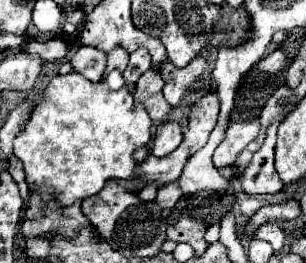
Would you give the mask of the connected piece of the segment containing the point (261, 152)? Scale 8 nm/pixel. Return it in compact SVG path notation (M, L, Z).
M273 120L267 128L267 138L263 146L255 152L251 164L241 174L241 190L245 194L277 194L283 190L283 182L273 166L275 162L275 140L277 140L277 126L279 120Z

